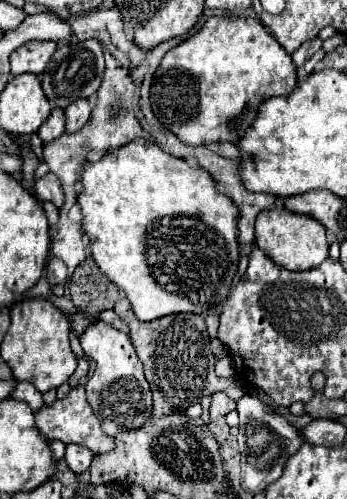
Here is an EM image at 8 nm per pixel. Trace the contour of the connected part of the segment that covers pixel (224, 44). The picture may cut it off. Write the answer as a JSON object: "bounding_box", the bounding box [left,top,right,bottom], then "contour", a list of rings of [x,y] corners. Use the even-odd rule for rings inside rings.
{"bounding_box":[150,18,298,144],"contour":[[[210,18],[198,34],[172,48],[150,88],[156,118],[184,144],[240,142],[264,100],[288,96],[298,84],[296,66],[258,18]]]}

